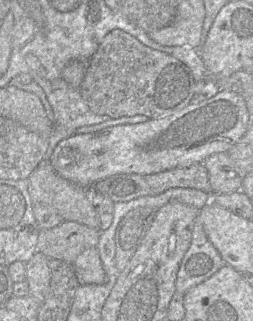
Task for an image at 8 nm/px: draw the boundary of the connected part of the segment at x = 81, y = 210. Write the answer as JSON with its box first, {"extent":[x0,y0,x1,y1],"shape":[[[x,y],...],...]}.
{"extent":[27,160,99,229],"shape":[[[42,160],[27,179],[33,202],[52,206],[64,221],[74,221],[99,229],[97,212],[89,199],[89,190],[56,173],[49,160]]]}

